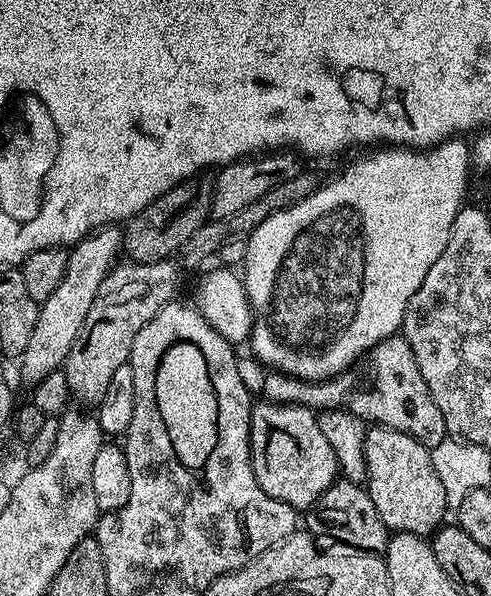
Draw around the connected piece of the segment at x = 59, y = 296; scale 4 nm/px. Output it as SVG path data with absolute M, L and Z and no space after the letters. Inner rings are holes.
M116 226L98 228L90 232L86 239L71 245L66 274L62 274L62 282L58 282L54 294L50 294L50 298L46 298L46 302L40 305L38 322L34 322L30 342L26 342L26 350L18 357L20 376L28 386L35 386L42 382L42 378L46 378L46 374L63 369L64 359L70 354L82 330L82 322L86 322L90 302L94 302L102 282L117 263L116 255L121 255L121 252L122 232Z

